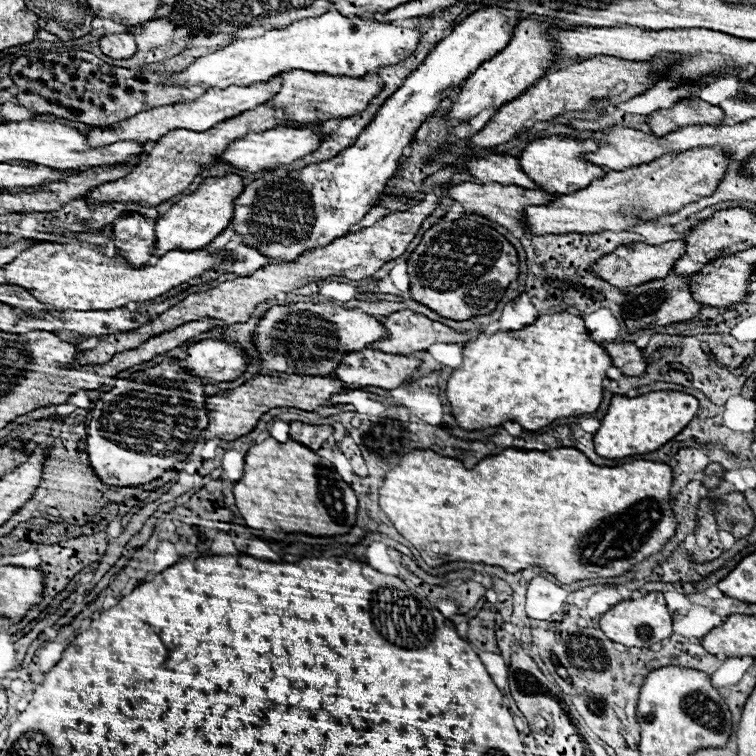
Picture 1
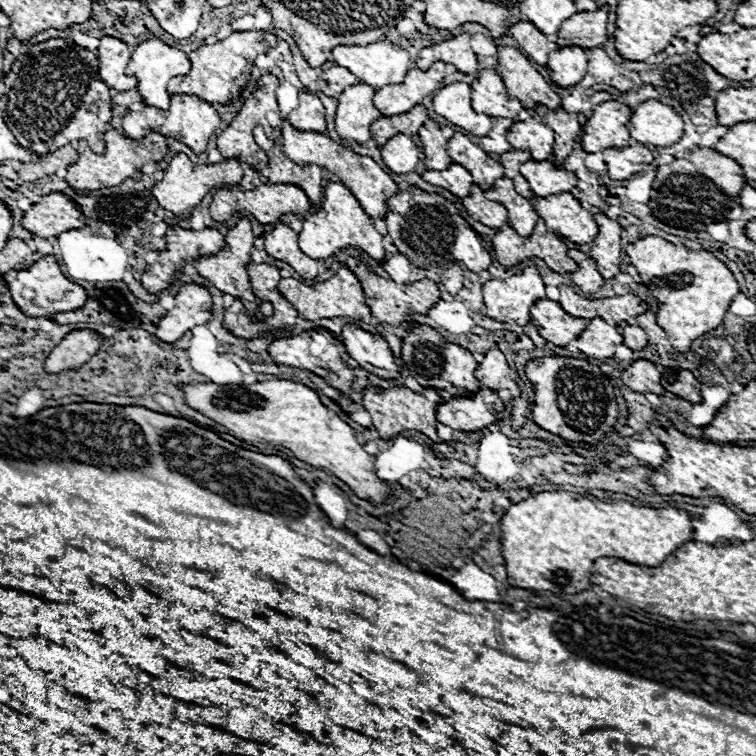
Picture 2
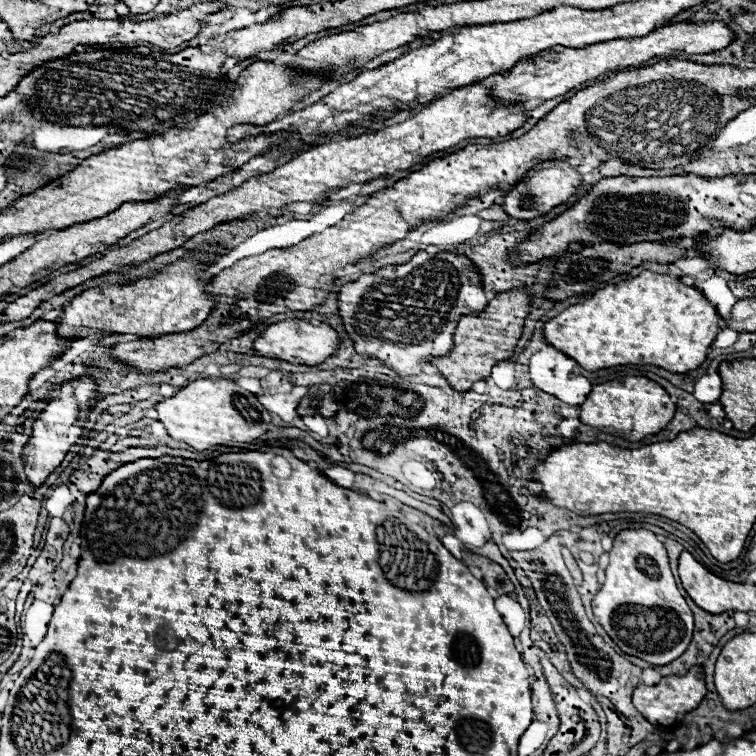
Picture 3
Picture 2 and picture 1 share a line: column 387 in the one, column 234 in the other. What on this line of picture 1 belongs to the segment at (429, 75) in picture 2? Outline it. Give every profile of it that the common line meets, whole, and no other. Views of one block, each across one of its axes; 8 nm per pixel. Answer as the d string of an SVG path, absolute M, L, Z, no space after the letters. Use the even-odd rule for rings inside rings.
M272 80L272 82L256 82L244 88L208 88L208 92L200 98L196 98L194 102L188 104L168 104L168 106L158 106L146 112L136 114L134 118L122 120L118 124L106 126L106 128L92 128L86 134L86 142L90 148L104 148L110 146L114 142L120 140L130 140L130 142L138 142L138 144L146 144L146 142L158 142L160 136L168 134L174 128L186 128L186 130L194 130L194 132L204 132L208 128L212 128L218 122L224 122L232 116L238 116L246 110L254 110L256 106L268 102L274 94L276 88L280 86L280 80Z

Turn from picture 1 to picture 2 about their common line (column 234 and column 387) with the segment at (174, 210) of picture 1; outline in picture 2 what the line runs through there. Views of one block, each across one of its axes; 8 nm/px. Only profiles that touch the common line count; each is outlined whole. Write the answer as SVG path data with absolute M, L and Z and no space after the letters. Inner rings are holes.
M286 118L282 124L282 136L280 136L284 154L292 156L292 160L298 160L298 164L318 164L320 168L330 170L340 178L346 188L360 200L364 212L368 212L370 218L384 218L386 216L386 200L398 192L396 182L370 158L370 156L360 156L352 152L348 146L334 142L330 136L320 134L320 132L302 132L296 130Z

